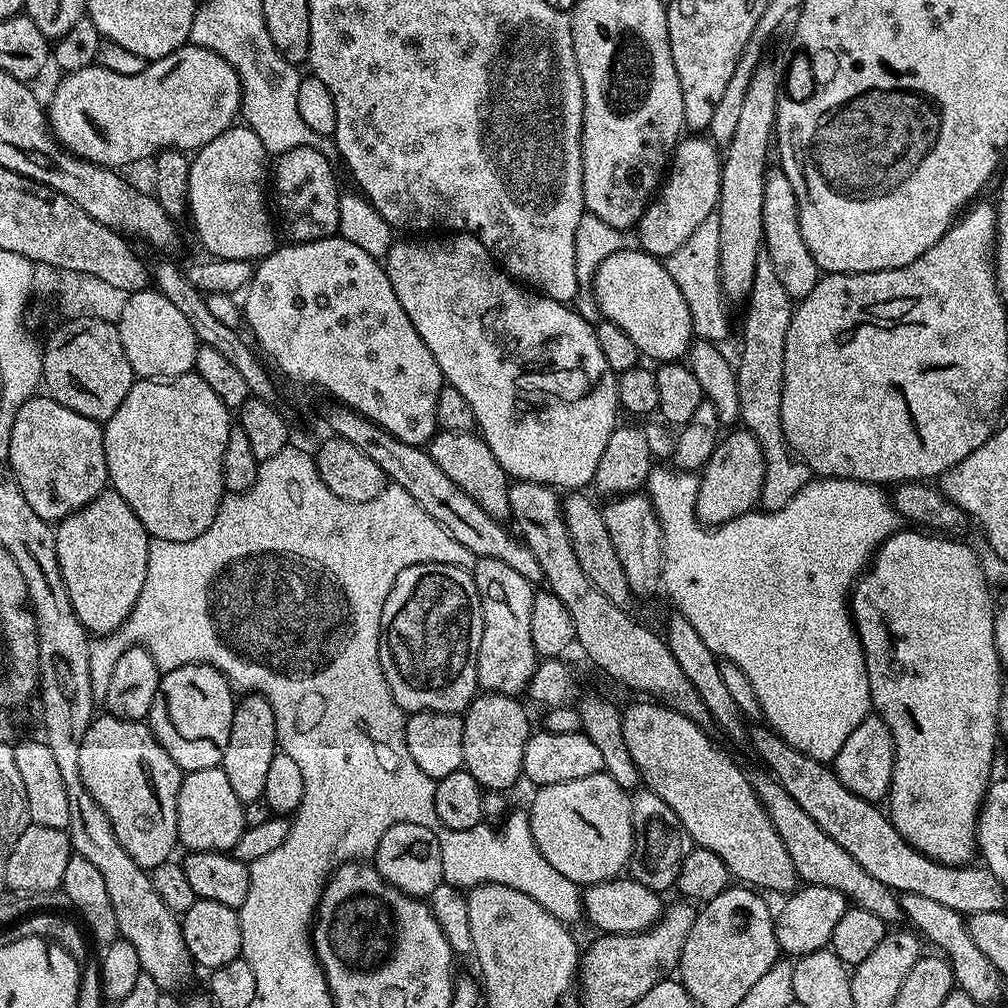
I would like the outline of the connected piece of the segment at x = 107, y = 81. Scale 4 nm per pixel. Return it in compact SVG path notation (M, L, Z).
M194 43L174 50L162 58L145 63L142 74L114 74L93 66L86 70L69 72L56 88L52 101L47 101L48 122L56 139L74 156L81 156L101 168L123 169L123 164L135 160L151 161L163 149L198 150L227 128L233 127L241 115L242 86L234 66L214 50L206 50Z

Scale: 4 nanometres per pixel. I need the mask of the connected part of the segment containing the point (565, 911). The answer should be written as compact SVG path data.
M527 811L510 813L500 836L496 836L495 830L487 828L484 822L470 830L450 830L440 826L435 833L442 854L443 883L461 890L475 884L505 884L532 896L536 903L565 926L573 926L585 919L581 889L570 882L570 878L558 874L558 870L554 870L554 866L542 858L530 830Z

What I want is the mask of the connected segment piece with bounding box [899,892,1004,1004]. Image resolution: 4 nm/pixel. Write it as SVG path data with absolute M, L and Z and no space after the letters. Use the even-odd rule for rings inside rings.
M899 893L900 911L912 919L912 925L925 941L937 944L939 951L947 956L952 967L952 976L959 991L967 993L976 1003L994 1001L1004 983L1003 976L993 963L990 963L986 954L974 945L974 940L968 933L965 917L961 913L950 910L941 903L933 902L922 894Z

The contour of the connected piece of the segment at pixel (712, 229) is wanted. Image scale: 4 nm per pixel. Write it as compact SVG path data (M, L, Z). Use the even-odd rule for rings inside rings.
M713 214L674 250L674 254L663 257L662 263L670 278L674 278L678 290L686 298L690 306L692 331L699 339L708 340L711 344L719 345L732 332L732 324L728 321L728 308L724 295L724 286L720 281L720 255L722 254L722 226L719 215Z

